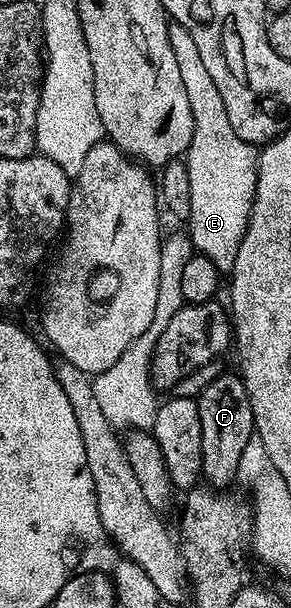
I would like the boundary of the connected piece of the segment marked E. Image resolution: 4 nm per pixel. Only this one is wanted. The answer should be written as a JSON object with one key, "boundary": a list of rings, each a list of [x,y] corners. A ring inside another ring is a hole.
{"boundary":[[[183,27],[170,28],[170,44],[180,65],[180,78],[188,92],[188,105],[192,105],[194,132],[190,148],[186,150],[184,162],[188,169],[188,181],[192,185],[192,209],[188,226],[190,239],[186,235],[167,234],[162,241],[160,253],[160,290],[156,296],[156,313],[152,325],[124,349],[124,353],[108,369],[93,376],[92,382],[96,401],[104,417],[116,429],[150,429],[160,406],[160,395],[150,376],[152,357],[160,333],[168,329],[168,321],[184,306],[180,293],[180,280],[184,265],[188,265],[194,254],[208,257],[219,273],[229,273],[236,265],[236,253],[240,253],[240,241],[244,241],[246,226],[254,208],[256,181],[258,180],[258,156],[255,144],[240,141],[228,121],[224,100],[212,82],[212,76],[200,57],[200,49],[192,42]],[[191,243],[191,244],[190,244]],[[194,246],[194,247],[193,247]],[[159,398],[159,399],[158,399]]]}

